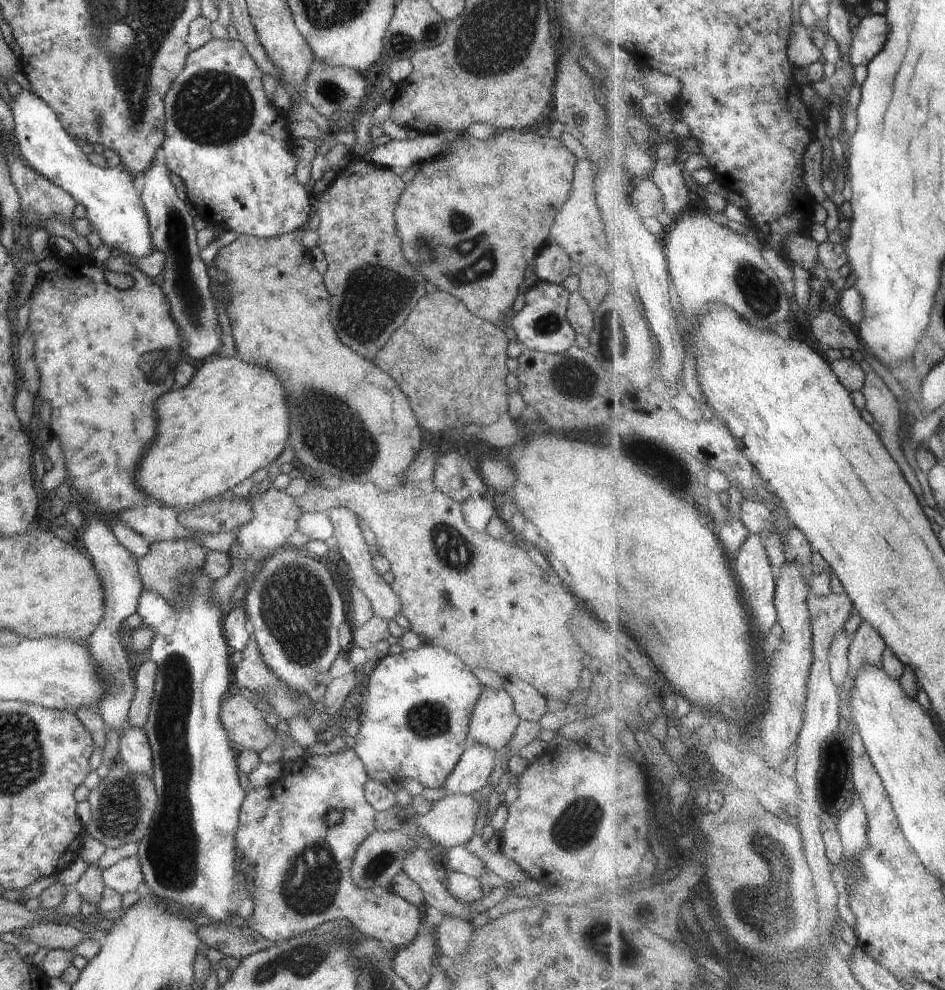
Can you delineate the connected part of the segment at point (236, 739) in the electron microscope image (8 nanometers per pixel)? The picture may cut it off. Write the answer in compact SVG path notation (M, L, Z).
M235 690L221 702L220 717L237 754L243 750L262 752L275 740L277 733L264 721L264 712Z

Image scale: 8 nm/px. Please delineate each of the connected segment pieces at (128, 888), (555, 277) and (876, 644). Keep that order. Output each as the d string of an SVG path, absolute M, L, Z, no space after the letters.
M137 856L119 860L114 866L104 869L102 876L105 886L121 895L124 892L136 892L138 886L145 880Z
M546 243L537 251L535 273L540 281L561 285L566 276L571 274L571 259L556 244Z
M866 620L854 637L849 659L851 662L850 678L853 679L866 665L884 666L884 652L888 650L882 634Z

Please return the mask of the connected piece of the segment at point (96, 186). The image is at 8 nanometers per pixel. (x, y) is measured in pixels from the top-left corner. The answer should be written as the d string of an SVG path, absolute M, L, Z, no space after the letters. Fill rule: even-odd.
M26 84L22 92L12 97L8 105L13 112L15 128L14 144L20 154L20 158L38 174L45 176L52 184L59 186L64 192L70 193L77 204L82 204L86 209L86 218L90 222L91 230L94 230L100 240L107 244L110 249L125 255L130 255L132 259L150 254L154 248L149 233L148 217L146 216L143 202L141 201L139 182L133 177L122 164L116 168L98 168L93 165L81 149L81 142L71 137L56 113Z

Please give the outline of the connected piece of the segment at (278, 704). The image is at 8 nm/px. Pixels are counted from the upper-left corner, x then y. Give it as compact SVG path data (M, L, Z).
M249 640L241 653L242 660L237 665L233 665L234 685L262 693L265 696L264 700L272 706L281 720L287 722L302 713L309 715L309 710L312 708L321 709L319 703L316 706L311 705L315 695L298 695L275 678L264 664L255 640Z

